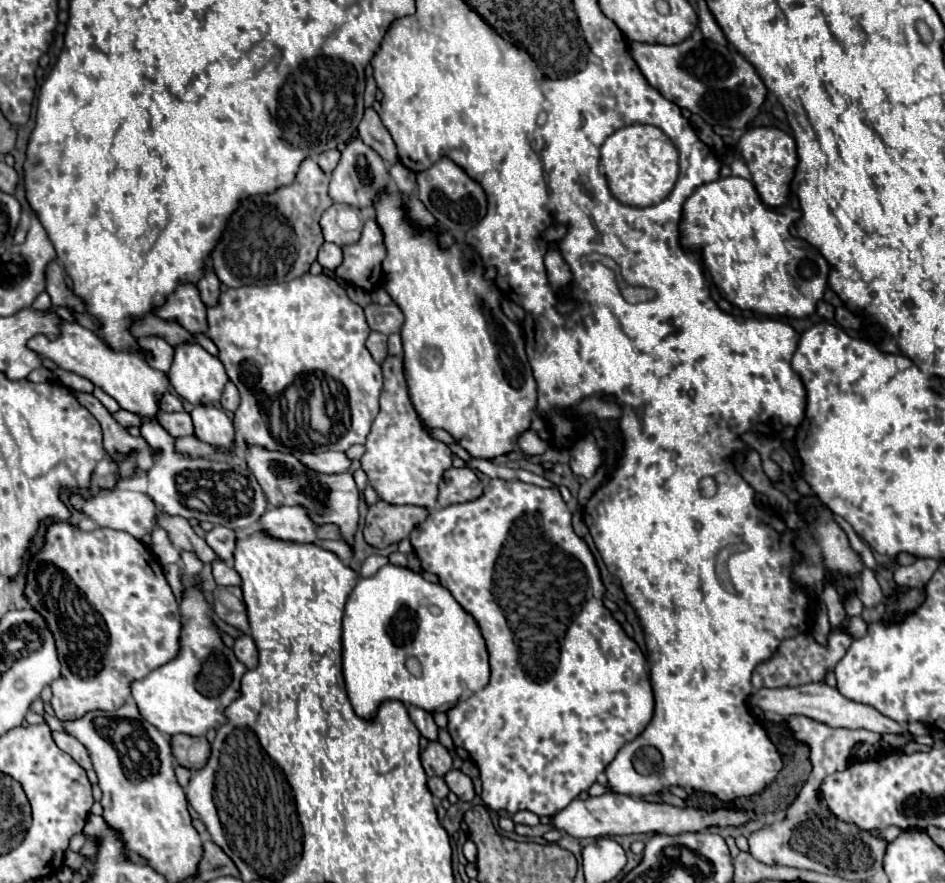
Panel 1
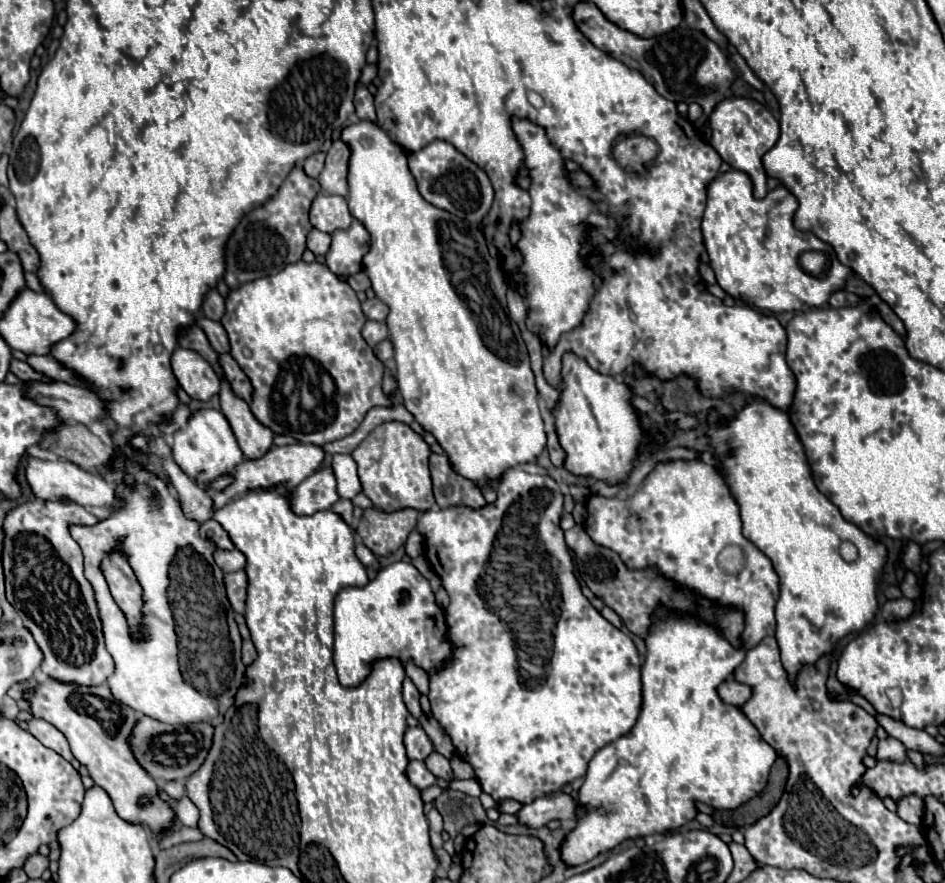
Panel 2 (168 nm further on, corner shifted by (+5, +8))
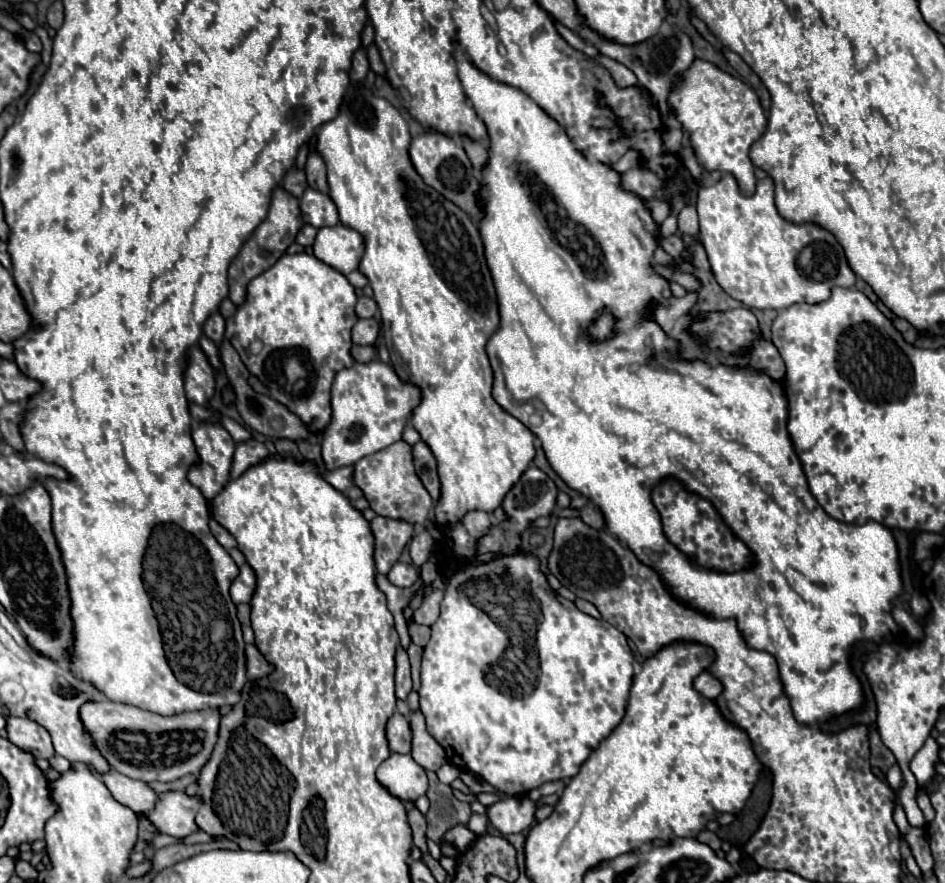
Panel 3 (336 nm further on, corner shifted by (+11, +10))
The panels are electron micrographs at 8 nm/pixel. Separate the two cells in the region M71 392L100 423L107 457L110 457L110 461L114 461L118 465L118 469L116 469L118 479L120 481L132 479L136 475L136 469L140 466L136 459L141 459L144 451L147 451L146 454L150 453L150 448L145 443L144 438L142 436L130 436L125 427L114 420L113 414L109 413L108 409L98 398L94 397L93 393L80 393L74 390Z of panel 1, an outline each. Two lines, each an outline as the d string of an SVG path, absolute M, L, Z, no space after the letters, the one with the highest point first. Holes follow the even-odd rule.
M71 390L76 398L92 416L96 418L96 421L100 423L103 432L103 443L107 454L113 454L113 452L129 452L131 450L139 451L140 456L150 453L149 446L145 443L144 438L132 437L125 430L125 427L118 424L118 421L114 420L113 414L109 413L108 409L94 397L93 393L85 393Z
M137 450L113 452L113 454L107 454L107 457L110 457L110 461L114 461L118 465L116 473L118 473L118 479L120 481L132 479L136 475L136 469L140 466L139 461L136 462L136 459L141 459L139 451Z

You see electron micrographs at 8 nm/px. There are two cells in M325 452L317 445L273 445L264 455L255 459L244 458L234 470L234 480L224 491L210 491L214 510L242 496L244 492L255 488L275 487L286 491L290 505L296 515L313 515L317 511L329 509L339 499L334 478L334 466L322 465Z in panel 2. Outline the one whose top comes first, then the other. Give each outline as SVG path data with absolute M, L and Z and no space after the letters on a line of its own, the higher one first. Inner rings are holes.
M274 444L262 456L255 459L244 458L242 463L234 470L234 480L231 484L228 484L224 491L210 491L214 510L220 509L224 504L235 500L236 497L242 496L249 489L275 487L281 489L281 491L287 491L288 488L297 487L299 483L322 466L325 455L321 446L315 444L282 446Z
M322 465L297 487L288 488L286 495L296 515L313 515L329 509L339 499L334 466Z

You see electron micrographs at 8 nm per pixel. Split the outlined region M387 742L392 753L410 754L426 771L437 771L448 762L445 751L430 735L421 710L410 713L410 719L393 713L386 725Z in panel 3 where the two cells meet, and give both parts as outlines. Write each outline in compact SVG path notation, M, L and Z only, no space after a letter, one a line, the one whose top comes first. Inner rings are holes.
M421 710L410 713L410 725L413 736L411 757L426 771L437 771L448 762L445 751L430 735Z
M393 713L386 725L386 736L392 753L411 754L413 736L410 720L404 715Z

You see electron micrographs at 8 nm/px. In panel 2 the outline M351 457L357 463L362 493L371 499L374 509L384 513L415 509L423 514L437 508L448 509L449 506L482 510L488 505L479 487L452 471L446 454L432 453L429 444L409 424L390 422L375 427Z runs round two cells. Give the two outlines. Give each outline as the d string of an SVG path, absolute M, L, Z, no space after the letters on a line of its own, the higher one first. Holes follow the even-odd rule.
M390 422L375 427L351 455L357 463L362 493L371 499L373 508L384 513L415 509L423 514L436 510L428 466L431 452L429 444L409 424Z
M431 452L428 466L438 508L448 509L450 506L457 509L482 510L488 505L479 487L452 471L446 454Z

